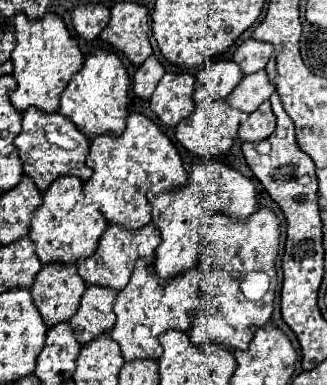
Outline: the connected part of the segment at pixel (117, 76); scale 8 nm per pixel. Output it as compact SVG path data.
M96 48L86 58L82 68L72 76L60 98L60 112L68 116L88 138L100 134L120 134L126 126L128 104L128 74L122 60L110 50Z

